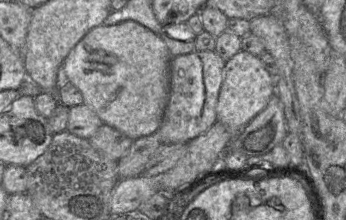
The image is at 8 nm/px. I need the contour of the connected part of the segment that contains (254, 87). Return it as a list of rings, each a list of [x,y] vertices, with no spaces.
[[[240,50],[224,67],[224,77],[216,107],[217,122],[223,124],[233,137],[263,111],[276,95],[275,83],[258,56]]]

